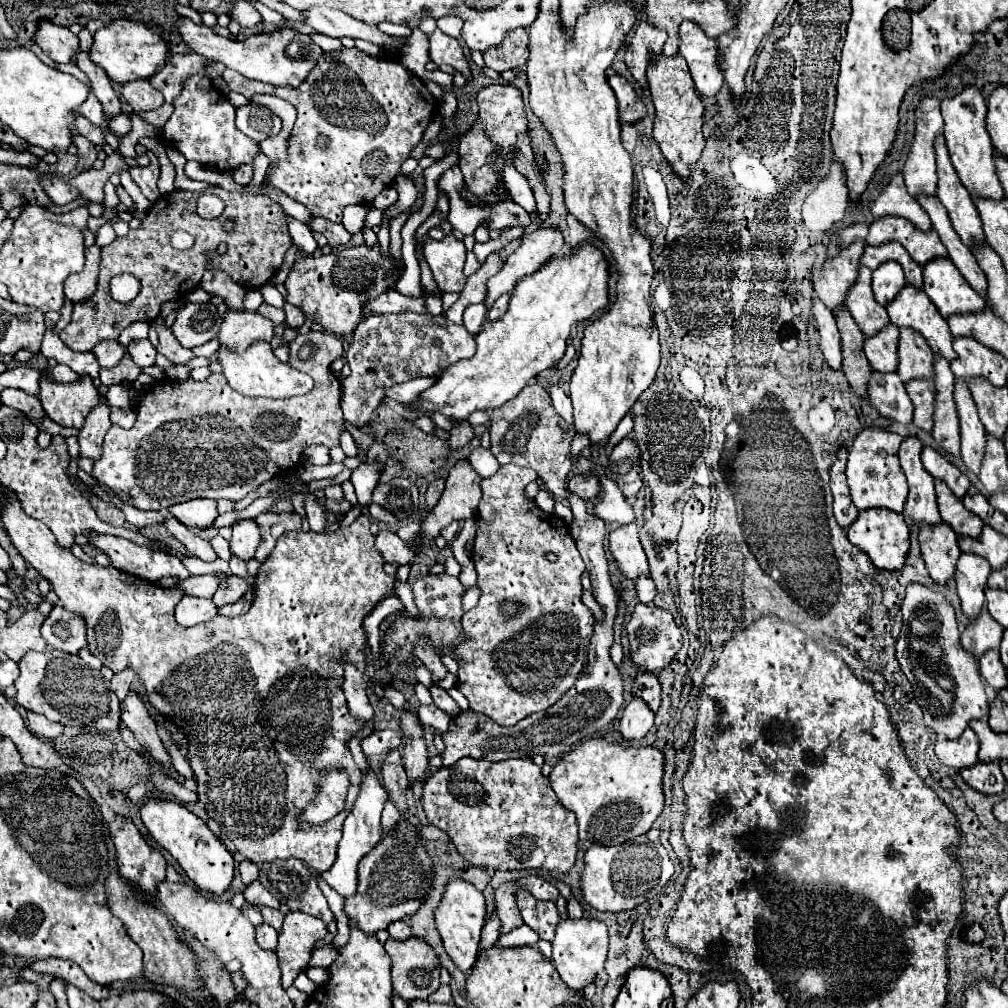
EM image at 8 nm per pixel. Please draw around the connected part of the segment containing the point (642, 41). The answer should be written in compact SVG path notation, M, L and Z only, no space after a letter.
M643 21L639 23L631 43L627 45L625 65L641 87L647 87L647 67L651 65L653 55L661 55L665 39L667 35L663 31L659 31L657 27L647 27Z

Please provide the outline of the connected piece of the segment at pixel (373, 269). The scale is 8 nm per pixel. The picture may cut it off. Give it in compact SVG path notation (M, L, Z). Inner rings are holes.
M365 245L341 249L329 255L297 259L285 281L285 301L299 307L305 313L305 319L319 323L323 329L337 335L349 335L355 331L359 319L363 319L363 303L393 287L401 273L403 267L395 265L389 255L381 255L379 247L367 249Z

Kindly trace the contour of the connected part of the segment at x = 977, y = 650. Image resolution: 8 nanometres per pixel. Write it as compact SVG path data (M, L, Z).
M983 609L981 615L973 619L961 633L961 645L975 657L981 657L983 651L999 647L1003 631L1005 629L989 615L989 611Z

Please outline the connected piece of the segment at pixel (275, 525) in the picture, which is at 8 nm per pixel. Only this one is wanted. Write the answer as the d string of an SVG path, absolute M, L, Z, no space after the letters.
M259 513L255 517L255 523L259 525L261 531L261 543L257 547L255 559L259 563L263 563L269 553L273 551L277 539L285 533L285 531L293 531L293 529L301 529L301 519L299 515L275 515L275 513Z

